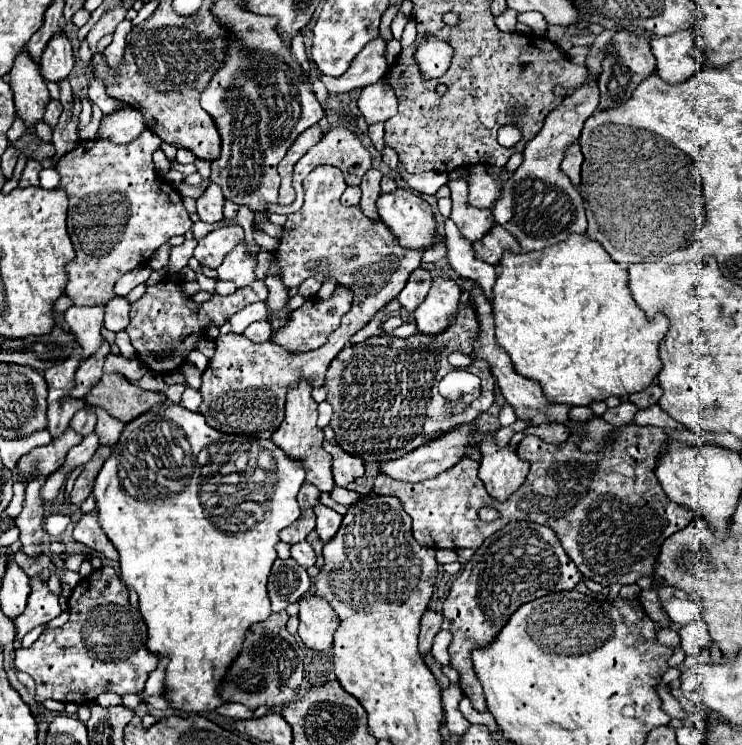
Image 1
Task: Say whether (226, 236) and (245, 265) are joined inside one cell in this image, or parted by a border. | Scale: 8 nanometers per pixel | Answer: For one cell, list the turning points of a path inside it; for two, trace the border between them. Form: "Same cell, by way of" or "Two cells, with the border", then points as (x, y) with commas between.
Two cells, with the border (216, 269), (221, 265), (223, 259), (235, 248), (235, 245), (244, 241)

